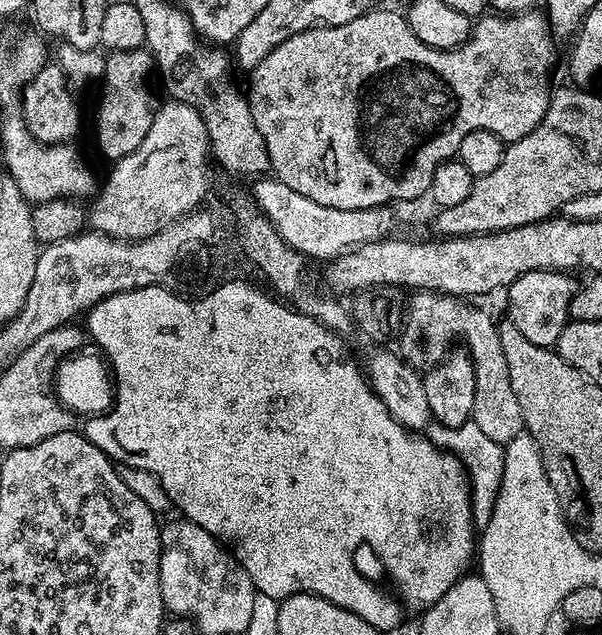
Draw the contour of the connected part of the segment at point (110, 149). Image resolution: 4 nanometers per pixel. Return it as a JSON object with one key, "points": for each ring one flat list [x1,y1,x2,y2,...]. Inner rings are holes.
{"points":[[145,48,125,49,106,57,106,70,100,82,102,98,94,117,94,141,107,157,107,162,113,163,124,155,132,155,132,151,140,147,144,135,148,135,148,127,152,127,156,100,150,90,150,73,152,77,152,58]]}

